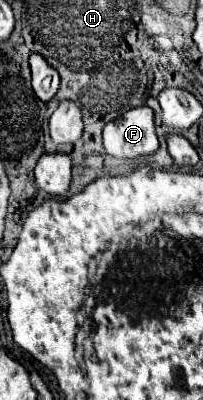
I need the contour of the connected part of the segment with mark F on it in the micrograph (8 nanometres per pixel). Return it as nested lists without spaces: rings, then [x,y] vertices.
[[[147,105],[135,107],[107,123],[103,129],[103,145],[109,155],[121,159],[155,153],[159,141],[155,135],[153,109]]]

